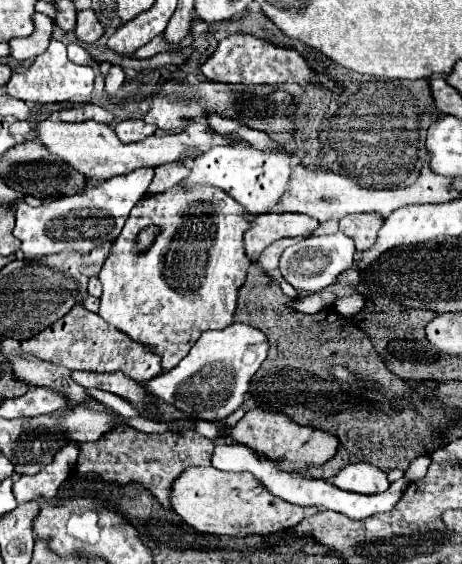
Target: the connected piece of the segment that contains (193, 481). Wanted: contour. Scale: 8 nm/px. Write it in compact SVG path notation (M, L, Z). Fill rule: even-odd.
M212 466L206 468L186 468L174 482L170 490L170 504L174 512L190 524L194 530L202 534L216 534L216 536L252 536L252 534L276 534L288 528L294 528L304 518L310 518L318 512L318 508L296 506L284 502L282 498L272 496L248 476L248 472L222 472Z

